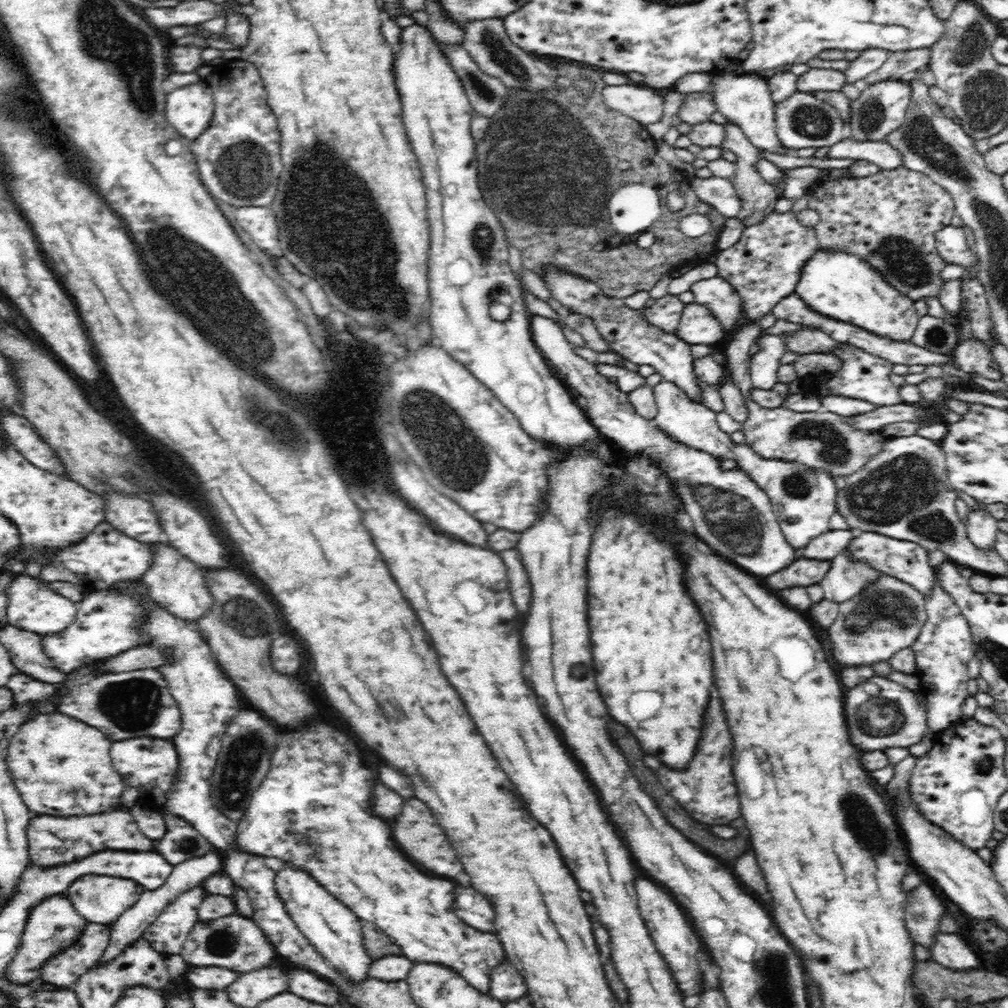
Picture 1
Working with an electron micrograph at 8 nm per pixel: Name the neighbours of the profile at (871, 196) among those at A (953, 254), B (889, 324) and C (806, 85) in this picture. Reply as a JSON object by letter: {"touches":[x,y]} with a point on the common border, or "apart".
{"A":{"touches":[937,243]},"B":{"touches":[871,267]},"C":"apart"}

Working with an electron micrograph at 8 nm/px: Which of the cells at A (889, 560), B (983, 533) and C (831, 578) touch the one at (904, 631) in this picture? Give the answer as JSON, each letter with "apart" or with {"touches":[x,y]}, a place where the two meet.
{"A":{"touches":[905,582]},"B":"apart","C":{"touches":[862,589]}}

